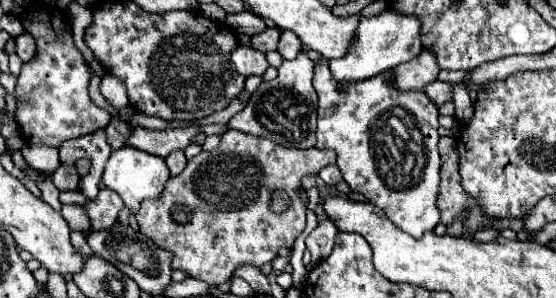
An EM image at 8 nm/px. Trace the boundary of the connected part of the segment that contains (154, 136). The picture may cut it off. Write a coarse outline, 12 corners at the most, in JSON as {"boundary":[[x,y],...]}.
{"boundary":[[202,125],[132,129],[128,145],[166,159],[186,149]]}

